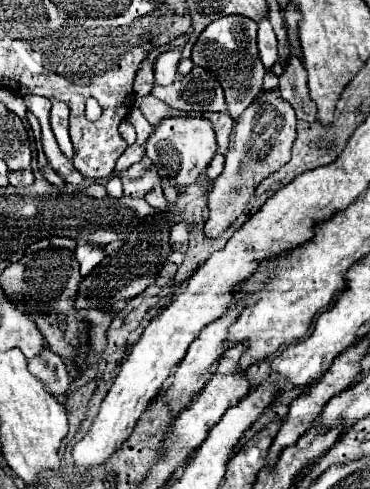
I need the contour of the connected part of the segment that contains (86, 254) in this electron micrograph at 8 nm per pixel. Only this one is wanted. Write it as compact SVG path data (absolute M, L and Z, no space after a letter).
M78 243L76 245L76 259L80 263L80 273L88 275L92 267L96 267L106 257L106 247L98 243Z

